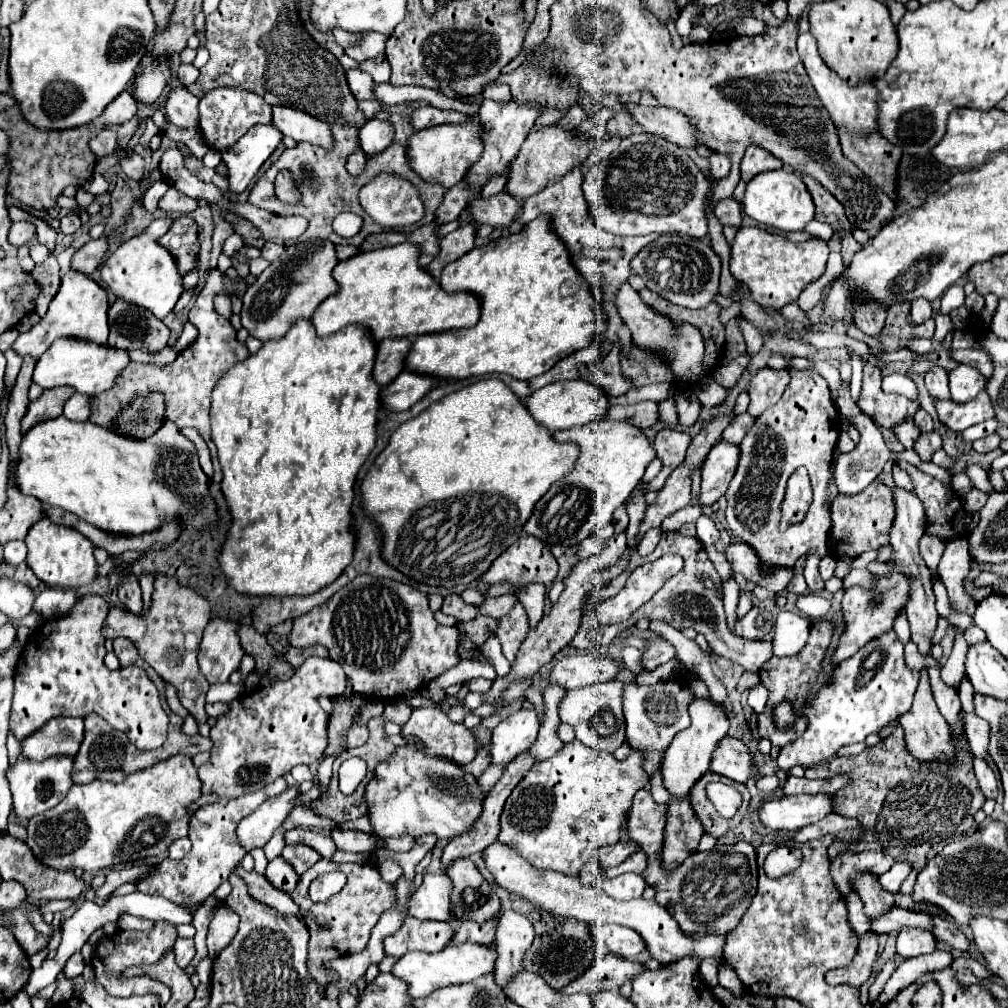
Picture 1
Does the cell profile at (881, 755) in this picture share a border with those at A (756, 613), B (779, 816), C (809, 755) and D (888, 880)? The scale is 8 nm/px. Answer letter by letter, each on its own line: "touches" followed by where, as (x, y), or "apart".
A: apart
B: touches (831, 804)
C: touches (821, 762)
D: touches (905, 861)

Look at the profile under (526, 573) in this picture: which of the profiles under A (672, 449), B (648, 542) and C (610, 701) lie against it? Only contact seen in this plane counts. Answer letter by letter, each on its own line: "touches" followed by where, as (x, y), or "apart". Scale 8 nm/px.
A: apart
B: apart
C: apart

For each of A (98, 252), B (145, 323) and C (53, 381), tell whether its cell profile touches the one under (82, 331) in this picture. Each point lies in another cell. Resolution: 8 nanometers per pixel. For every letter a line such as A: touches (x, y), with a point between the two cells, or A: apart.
A: touches (79, 272)
B: touches (107, 324)
C: touches (74, 339)

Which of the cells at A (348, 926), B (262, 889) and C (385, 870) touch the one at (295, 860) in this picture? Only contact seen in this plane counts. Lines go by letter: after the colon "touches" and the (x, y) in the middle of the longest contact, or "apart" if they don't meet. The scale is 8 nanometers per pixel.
A: touches (306, 870)
B: apart
C: apart

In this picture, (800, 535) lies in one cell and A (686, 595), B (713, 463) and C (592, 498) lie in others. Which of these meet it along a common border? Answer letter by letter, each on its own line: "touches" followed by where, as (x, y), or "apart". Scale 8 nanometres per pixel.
A: apart
B: touches (734, 470)
C: apart

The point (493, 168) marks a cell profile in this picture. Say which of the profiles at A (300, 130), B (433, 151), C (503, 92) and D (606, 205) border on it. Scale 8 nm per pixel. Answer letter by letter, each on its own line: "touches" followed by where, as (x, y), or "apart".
A: apart
B: touches (480, 141)
C: touches (498, 101)
D: apart

